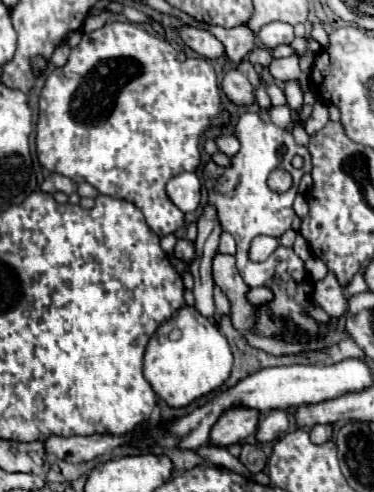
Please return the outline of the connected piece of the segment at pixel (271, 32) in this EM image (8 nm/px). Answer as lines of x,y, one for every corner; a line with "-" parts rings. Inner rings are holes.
271,22
271,24
263,26
261,32
259,32
259,40
269,50
279,46
279,44
291,44
293,38
295,38
293,36
293,26
285,24
285,22

